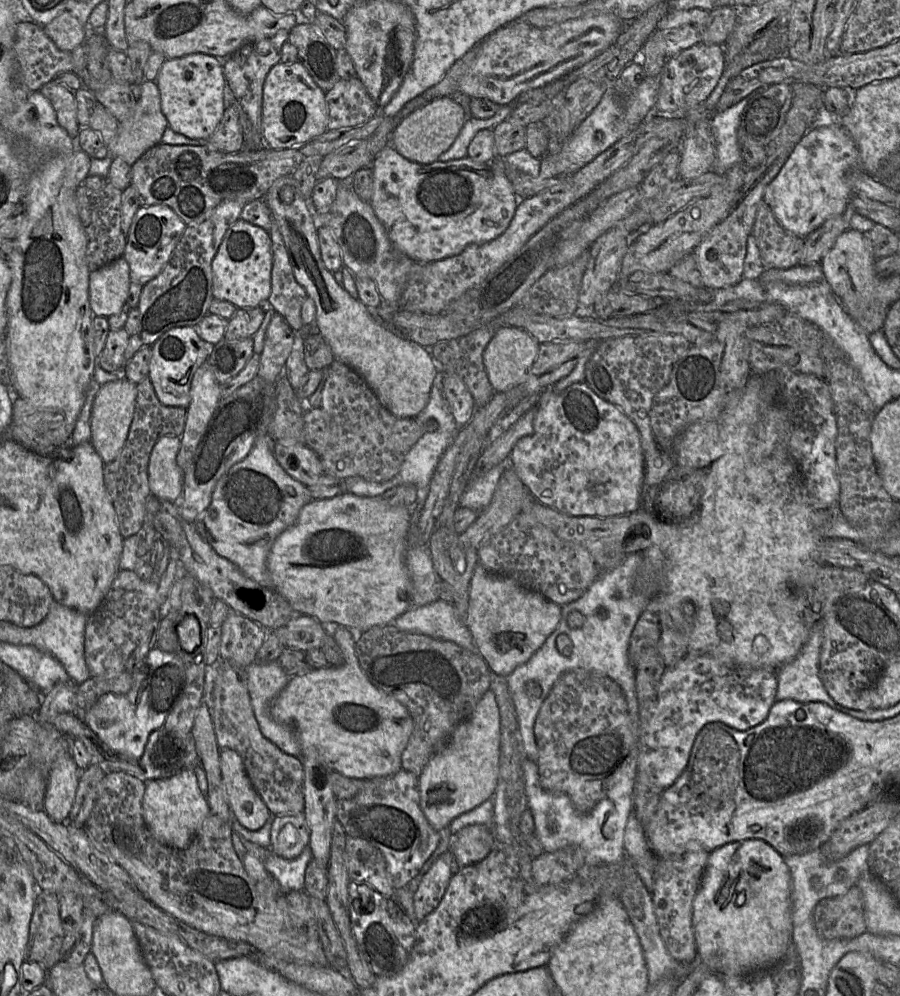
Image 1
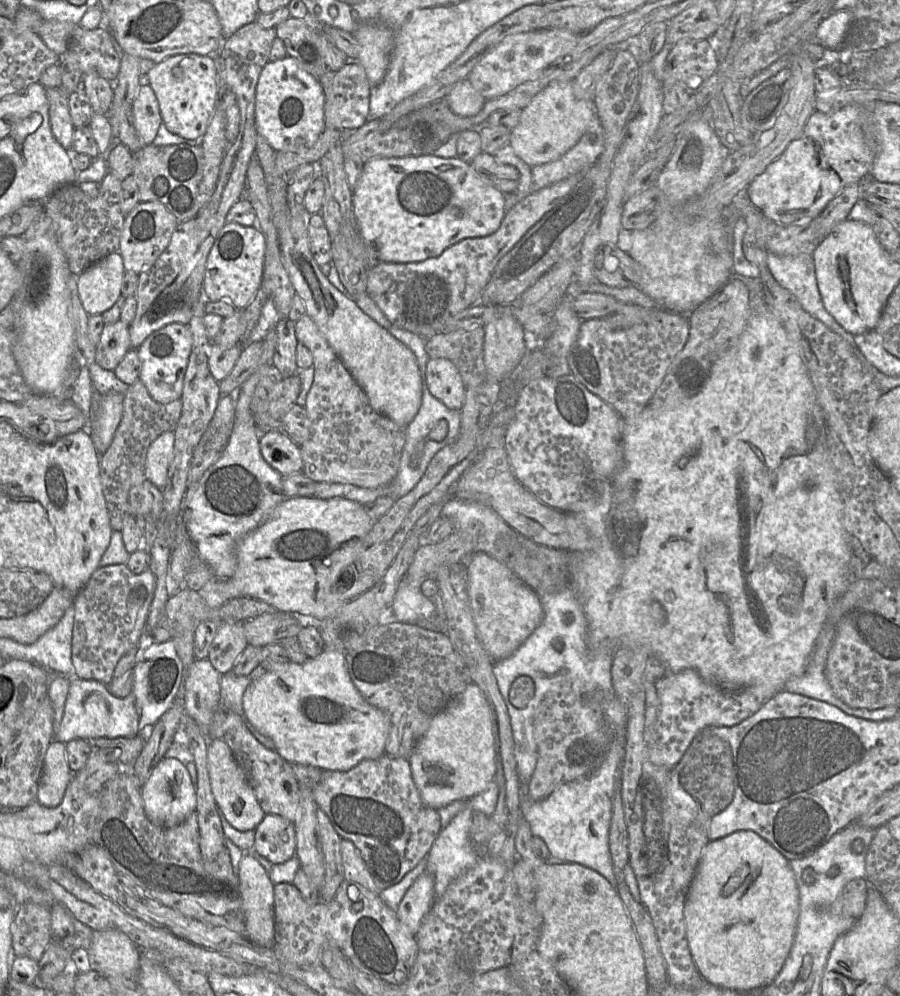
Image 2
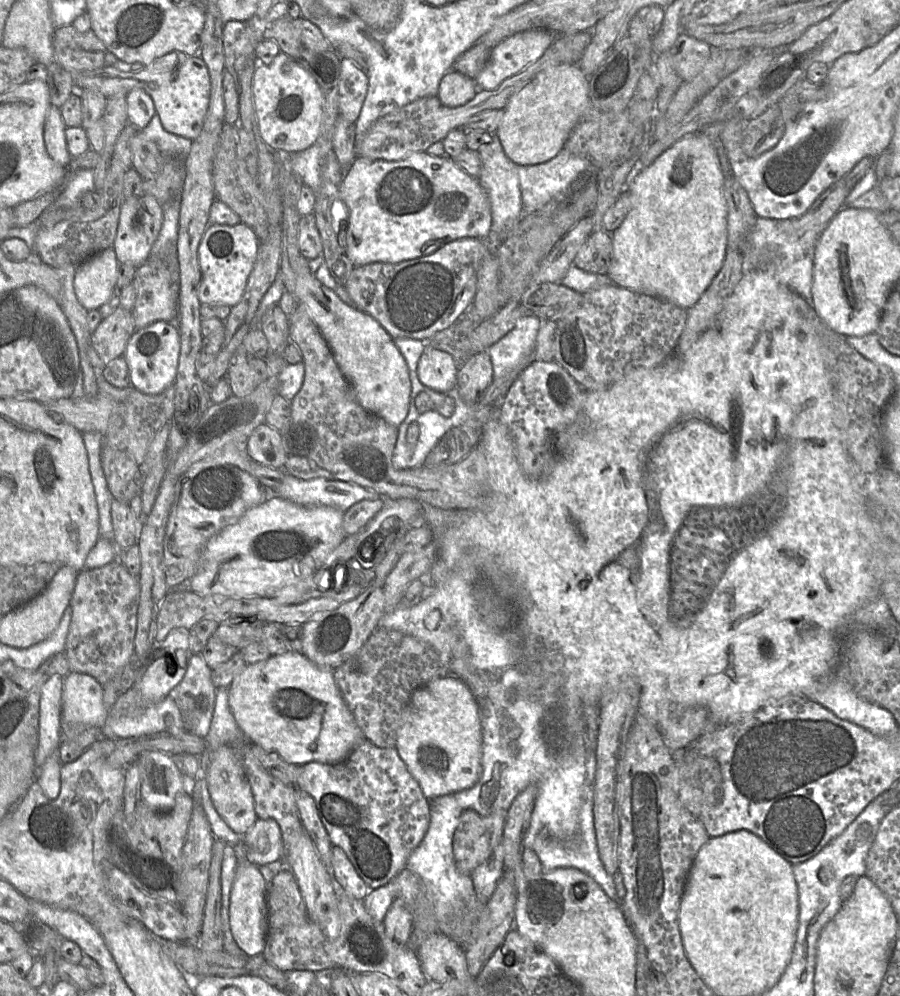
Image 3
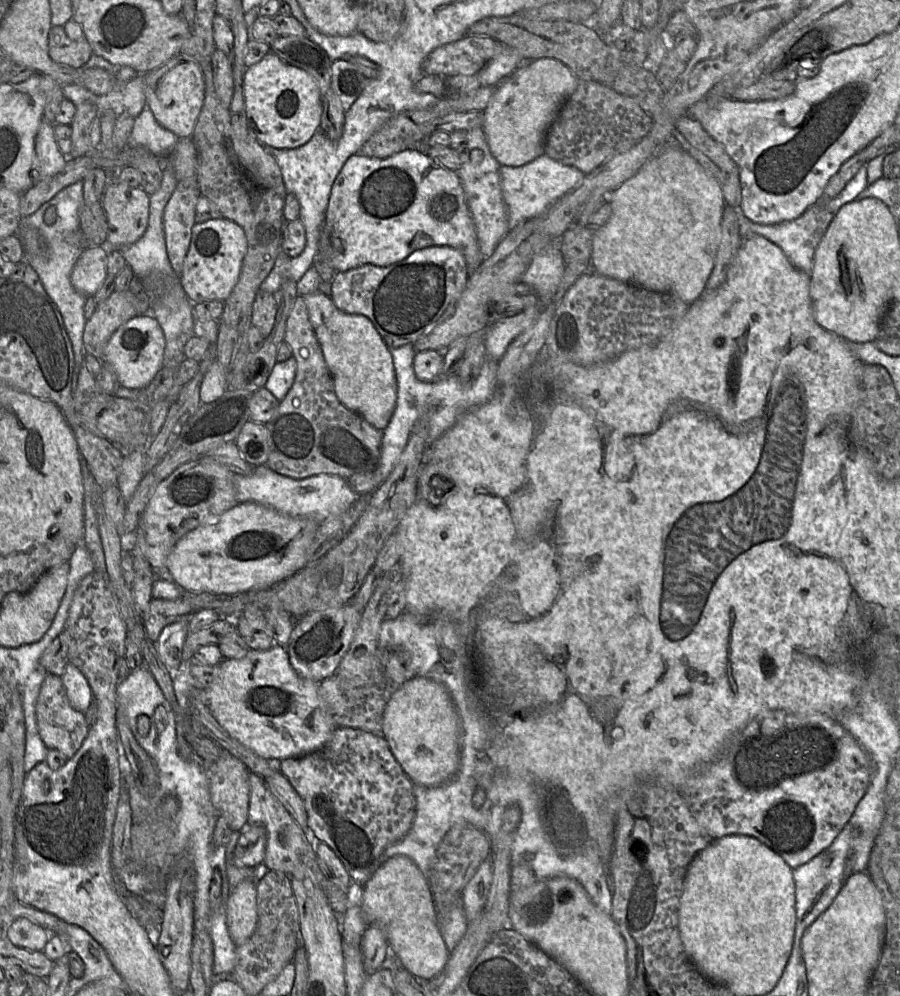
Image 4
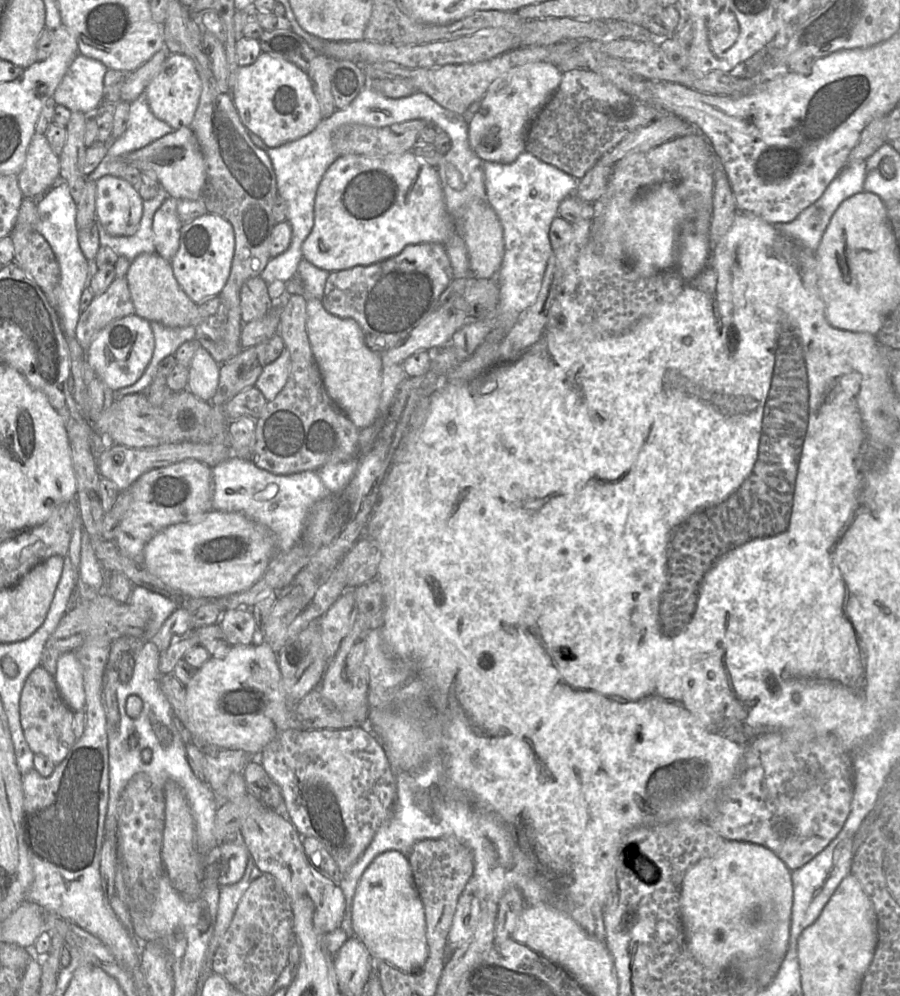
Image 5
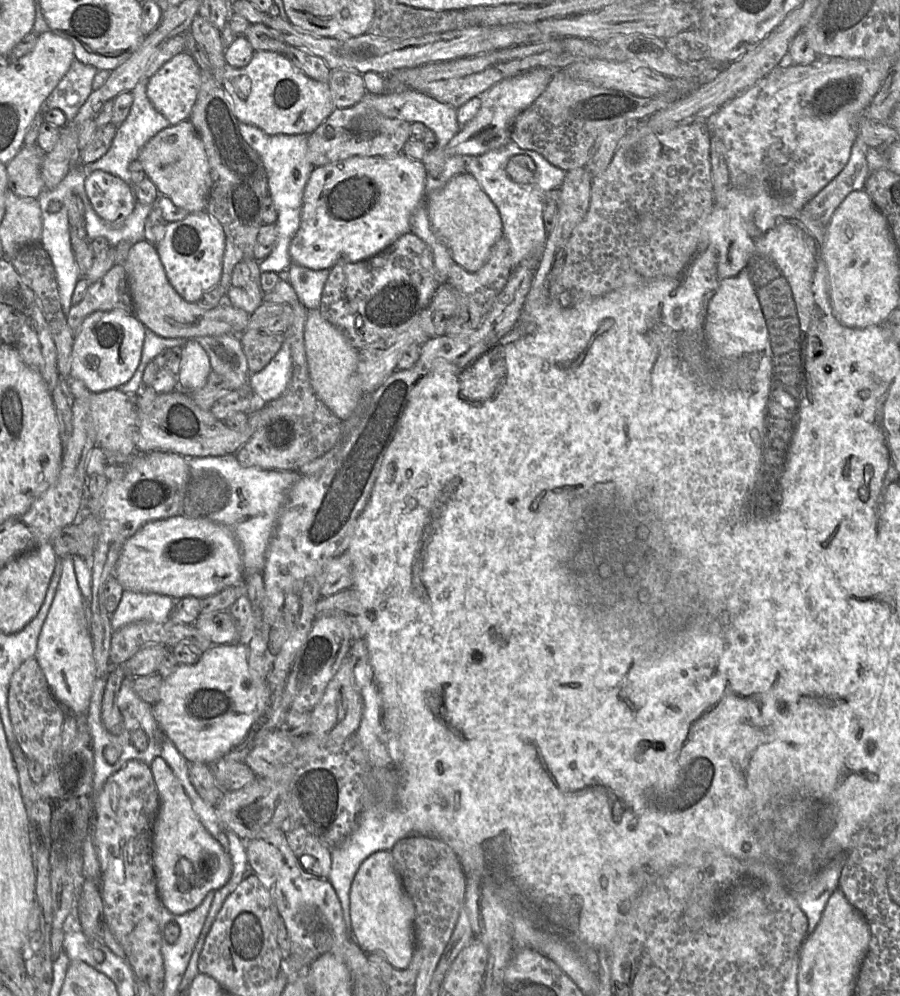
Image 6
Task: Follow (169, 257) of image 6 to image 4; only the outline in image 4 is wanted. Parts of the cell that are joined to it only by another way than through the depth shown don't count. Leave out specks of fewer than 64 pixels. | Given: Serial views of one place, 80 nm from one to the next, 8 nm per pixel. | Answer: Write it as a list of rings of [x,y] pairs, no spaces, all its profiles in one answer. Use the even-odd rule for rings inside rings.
[[[226,218],[196,223],[192,228],[189,249],[179,275],[181,285],[193,303],[218,300],[224,302],[238,282],[247,253],[243,228]]]

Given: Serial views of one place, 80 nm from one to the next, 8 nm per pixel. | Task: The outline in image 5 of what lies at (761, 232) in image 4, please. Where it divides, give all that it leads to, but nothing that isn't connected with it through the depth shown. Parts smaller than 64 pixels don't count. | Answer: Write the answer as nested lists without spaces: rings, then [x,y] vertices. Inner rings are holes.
[[[858,161],[846,164],[840,173],[833,179],[823,194],[794,220],[773,224],[785,236],[797,241],[808,249],[815,251],[819,242],[839,205],[847,198],[862,192],[866,179],[866,161]]]

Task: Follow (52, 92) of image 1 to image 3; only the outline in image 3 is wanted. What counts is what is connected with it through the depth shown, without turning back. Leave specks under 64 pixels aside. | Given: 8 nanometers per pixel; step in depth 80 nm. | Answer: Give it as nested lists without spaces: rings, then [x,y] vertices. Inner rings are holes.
[[[49,105],[44,124],[44,143],[50,157],[59,165],[70,167],[72,156],[69,154],[61,109]]]

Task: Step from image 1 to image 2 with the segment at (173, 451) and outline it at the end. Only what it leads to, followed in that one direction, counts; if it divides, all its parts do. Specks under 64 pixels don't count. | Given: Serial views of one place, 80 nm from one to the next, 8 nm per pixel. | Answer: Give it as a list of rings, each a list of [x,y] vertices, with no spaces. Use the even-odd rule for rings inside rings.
[[[166,432],[158,436],[149,446],[145,476],[154,486],[163,489],[168,481],[168,469],[174,448],[175,436],[173,432]]]

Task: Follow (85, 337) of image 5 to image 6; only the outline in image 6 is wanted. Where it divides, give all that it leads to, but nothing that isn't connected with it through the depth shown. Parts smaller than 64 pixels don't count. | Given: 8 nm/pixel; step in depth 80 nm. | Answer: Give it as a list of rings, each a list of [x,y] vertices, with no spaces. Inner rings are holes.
[[[115,264],[100,280],[90,284],[84,298],[72,305],[67,323],[76,332],[90,314],[97,311],[120,310],[134,313],[125,266]]]

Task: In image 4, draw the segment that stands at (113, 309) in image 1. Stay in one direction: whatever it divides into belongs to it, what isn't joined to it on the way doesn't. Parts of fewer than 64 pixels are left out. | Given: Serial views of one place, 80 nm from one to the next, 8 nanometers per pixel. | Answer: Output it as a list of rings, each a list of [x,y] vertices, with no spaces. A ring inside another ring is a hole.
[[[88,246],[71,273],[73,287],[85,297],[95,296],[107,273],[107,257],[111,249],[104,246]]]

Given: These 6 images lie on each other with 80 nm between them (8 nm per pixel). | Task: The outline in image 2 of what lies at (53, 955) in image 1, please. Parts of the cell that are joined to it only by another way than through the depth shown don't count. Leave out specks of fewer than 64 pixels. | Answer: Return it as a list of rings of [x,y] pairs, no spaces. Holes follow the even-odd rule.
[[[39,904],[21,905],[11,924],[16,956],[26,956],[38,962],[52,942],[51,909]]]

